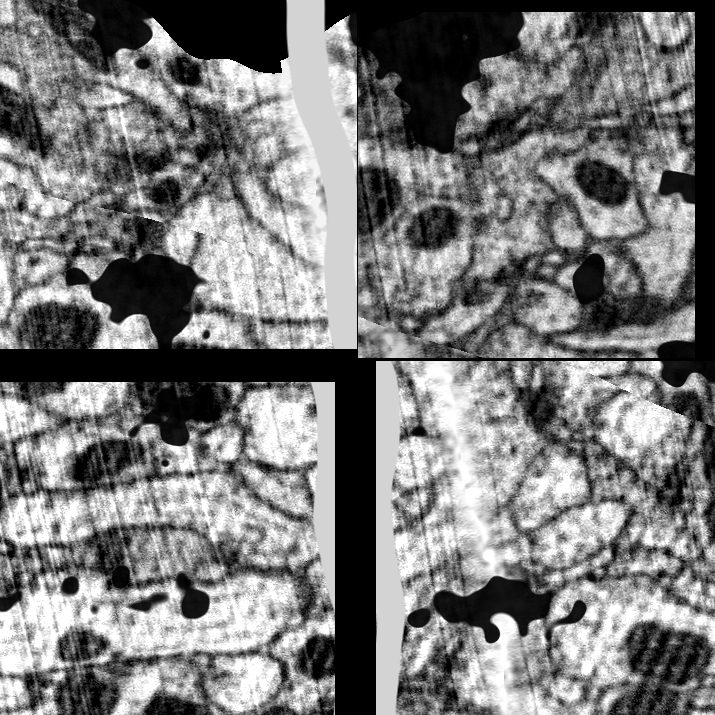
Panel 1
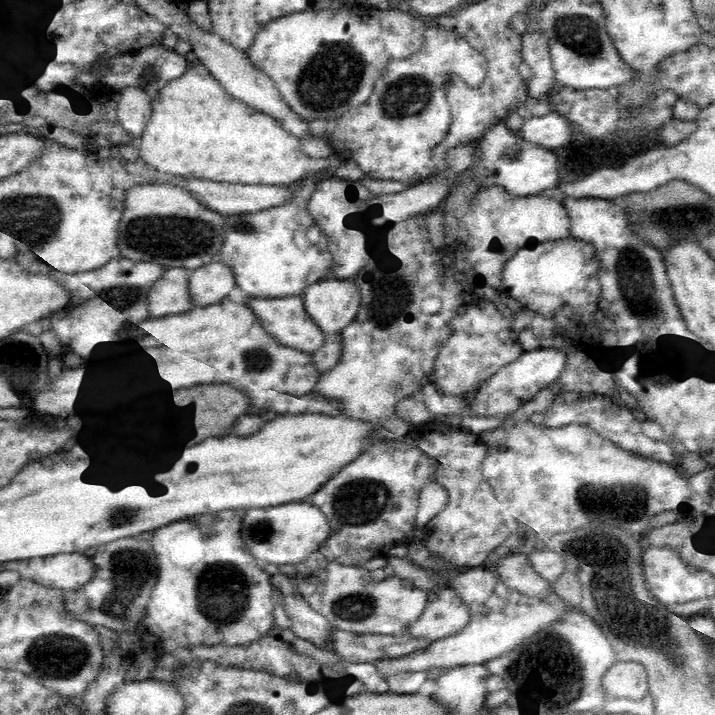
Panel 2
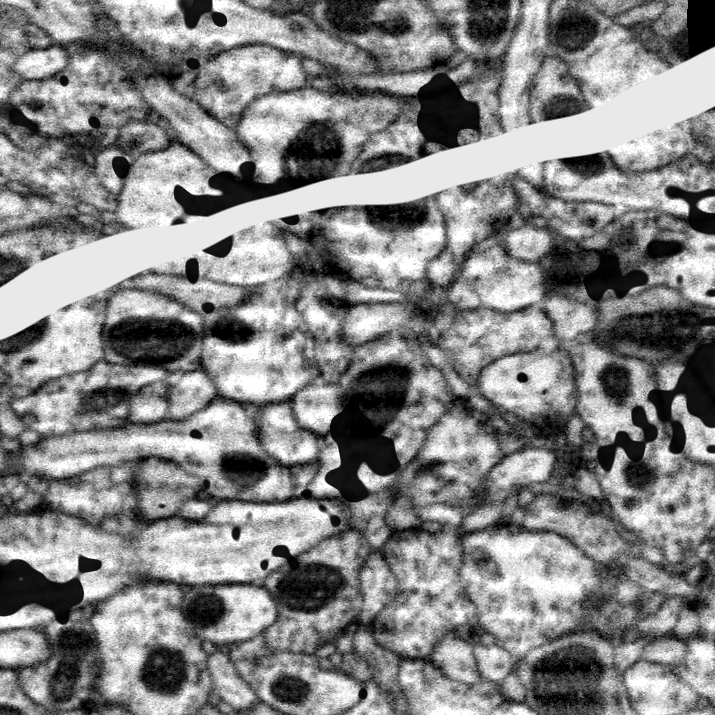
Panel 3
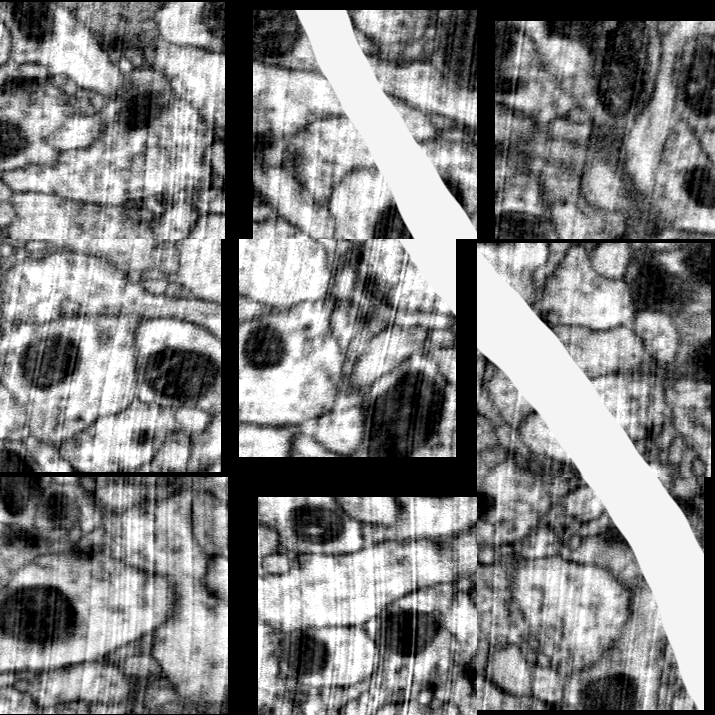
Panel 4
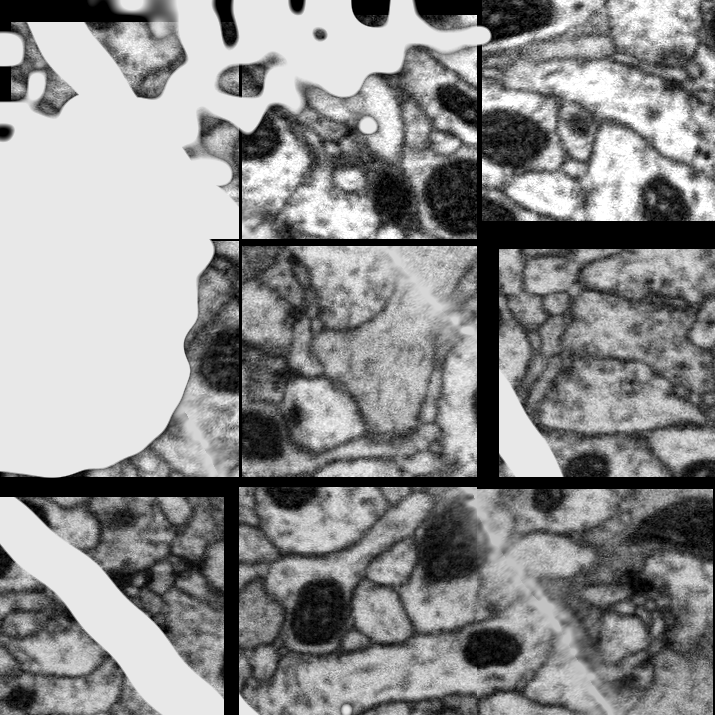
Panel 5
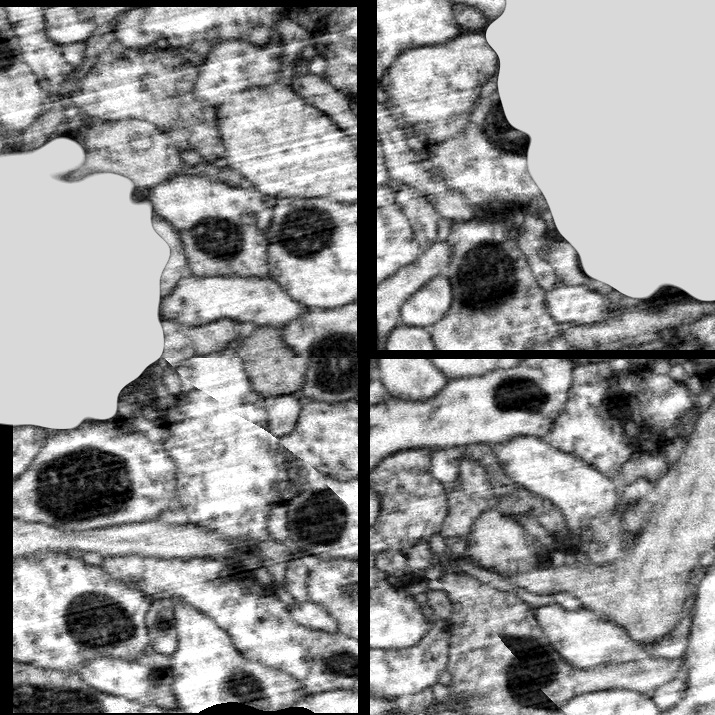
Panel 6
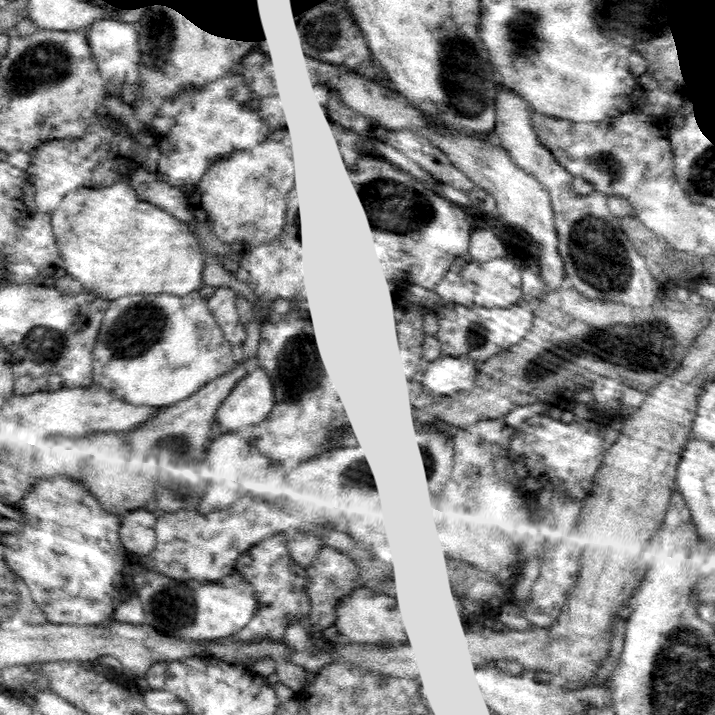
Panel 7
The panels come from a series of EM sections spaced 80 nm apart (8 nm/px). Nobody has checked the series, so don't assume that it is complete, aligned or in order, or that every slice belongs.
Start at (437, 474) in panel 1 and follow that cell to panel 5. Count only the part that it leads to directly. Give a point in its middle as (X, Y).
(392, 569)

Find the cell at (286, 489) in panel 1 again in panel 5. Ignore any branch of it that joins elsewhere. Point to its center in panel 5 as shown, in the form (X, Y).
(379, 613)

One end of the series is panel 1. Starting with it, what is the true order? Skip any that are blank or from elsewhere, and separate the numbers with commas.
1, 2, 3, 4, 5, 6, 7

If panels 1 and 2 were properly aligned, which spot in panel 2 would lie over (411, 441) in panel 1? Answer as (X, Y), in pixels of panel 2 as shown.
(325, 290)

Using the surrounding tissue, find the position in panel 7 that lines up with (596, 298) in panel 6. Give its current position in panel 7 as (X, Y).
(480, 367)

